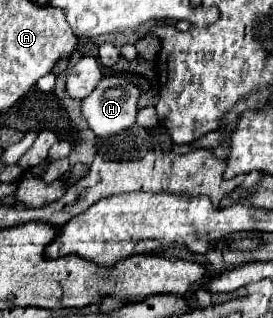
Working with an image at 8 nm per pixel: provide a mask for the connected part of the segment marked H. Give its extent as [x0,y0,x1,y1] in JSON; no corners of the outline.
[83,76,139,136]

